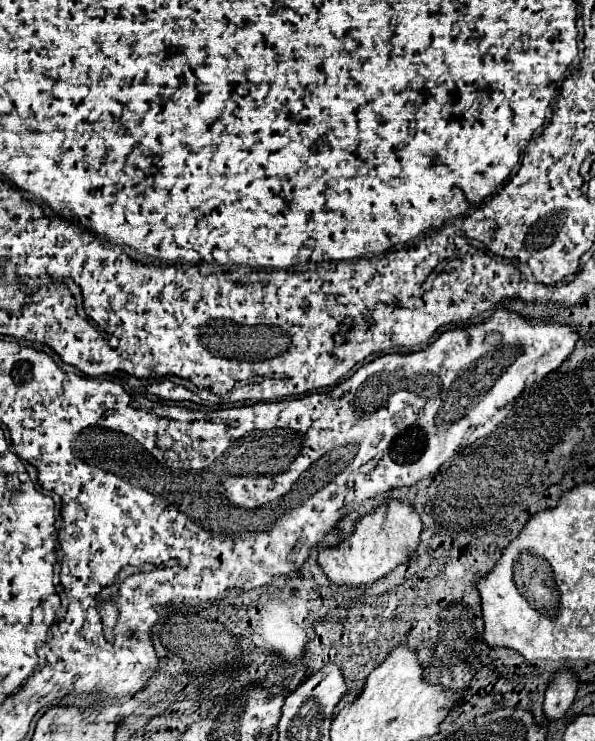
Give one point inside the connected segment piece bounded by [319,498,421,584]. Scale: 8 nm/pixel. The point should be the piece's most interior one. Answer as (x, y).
(360, 560)

